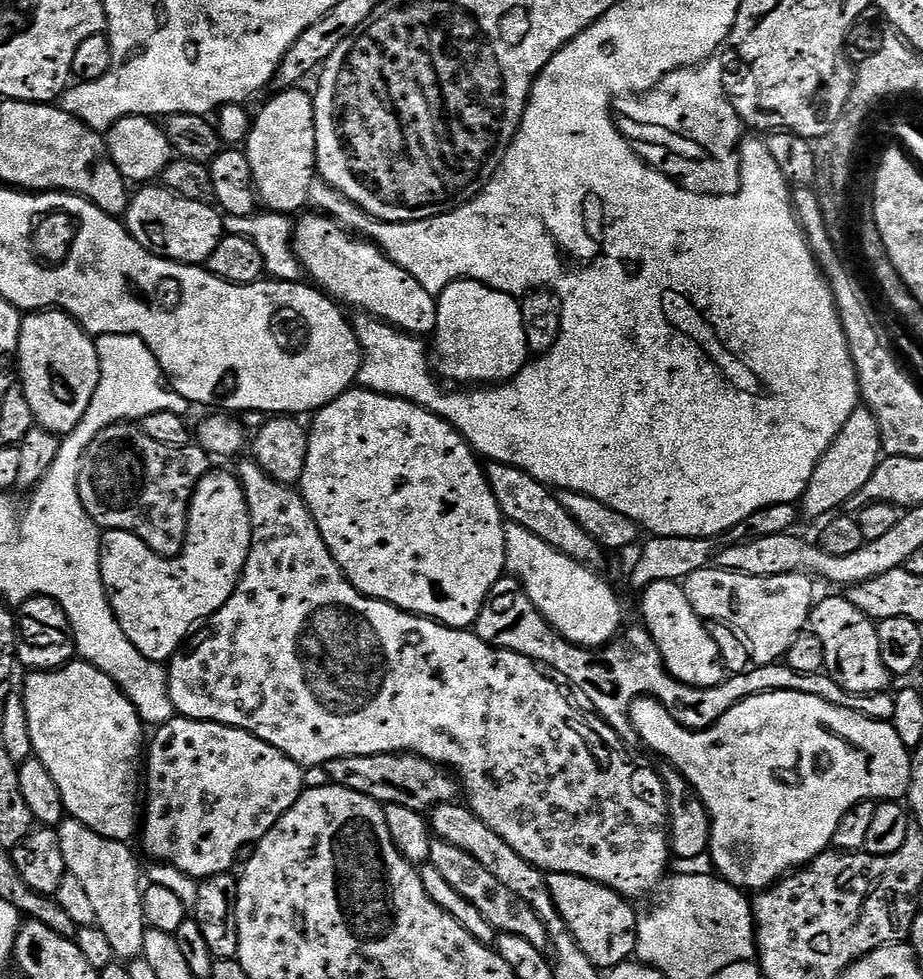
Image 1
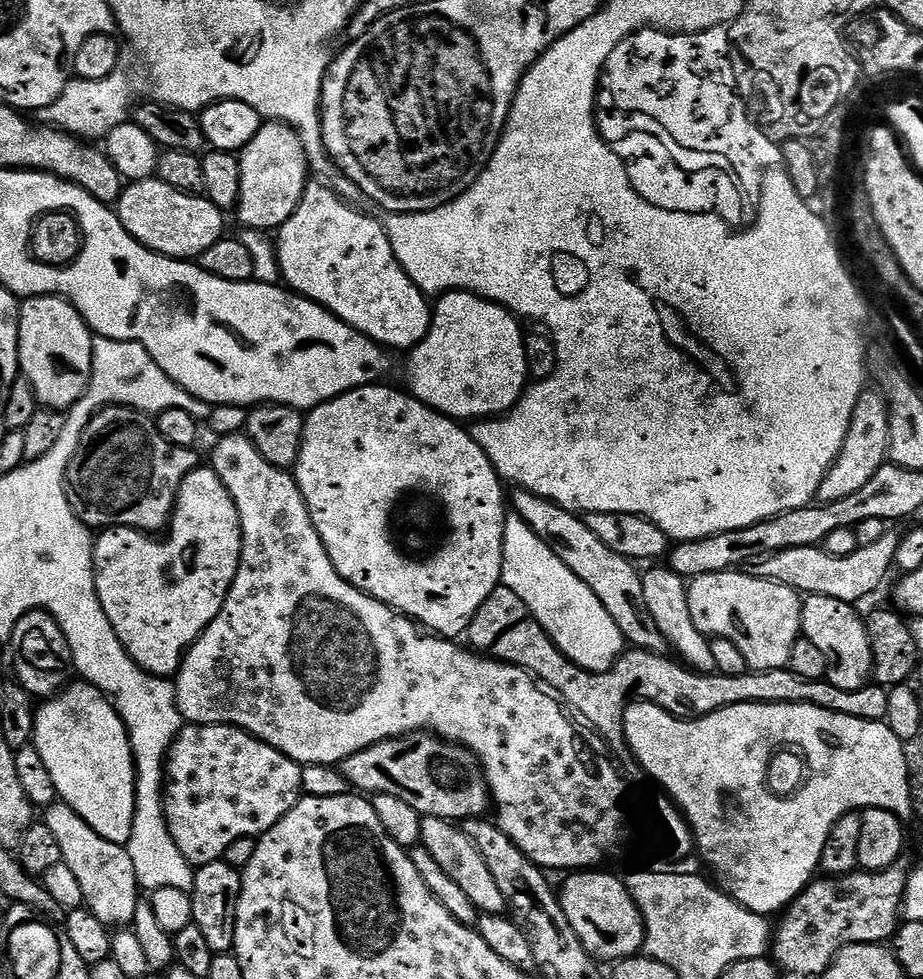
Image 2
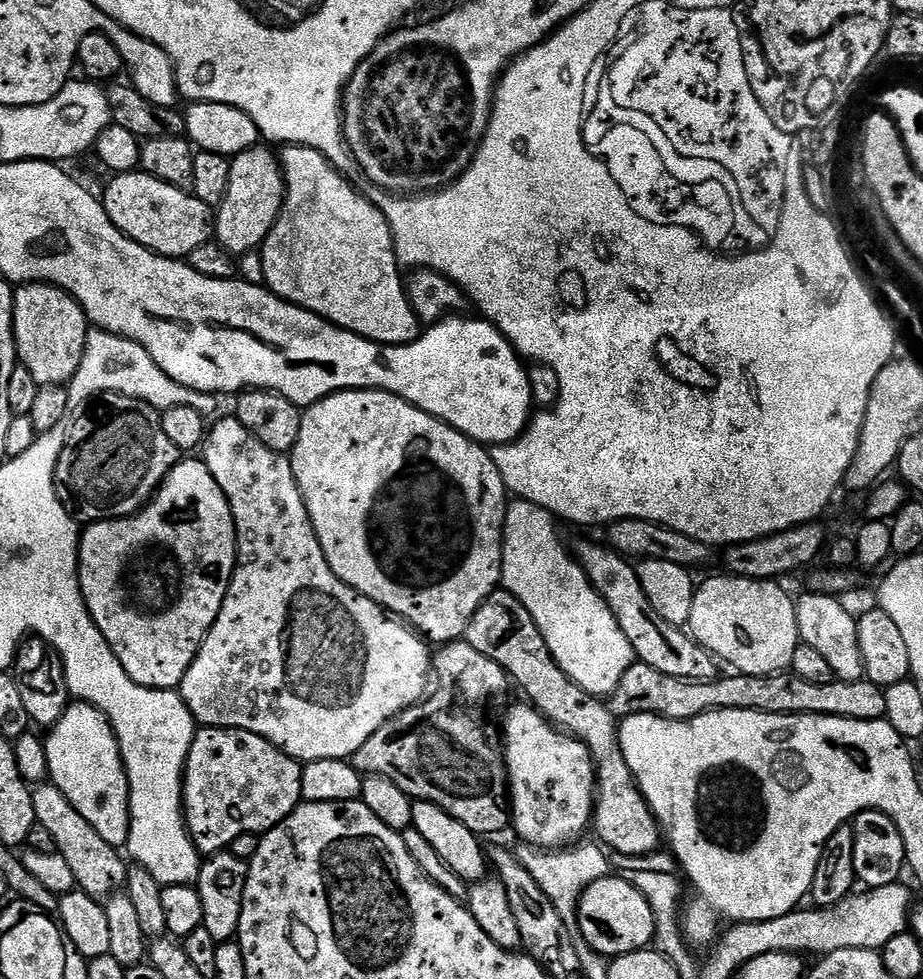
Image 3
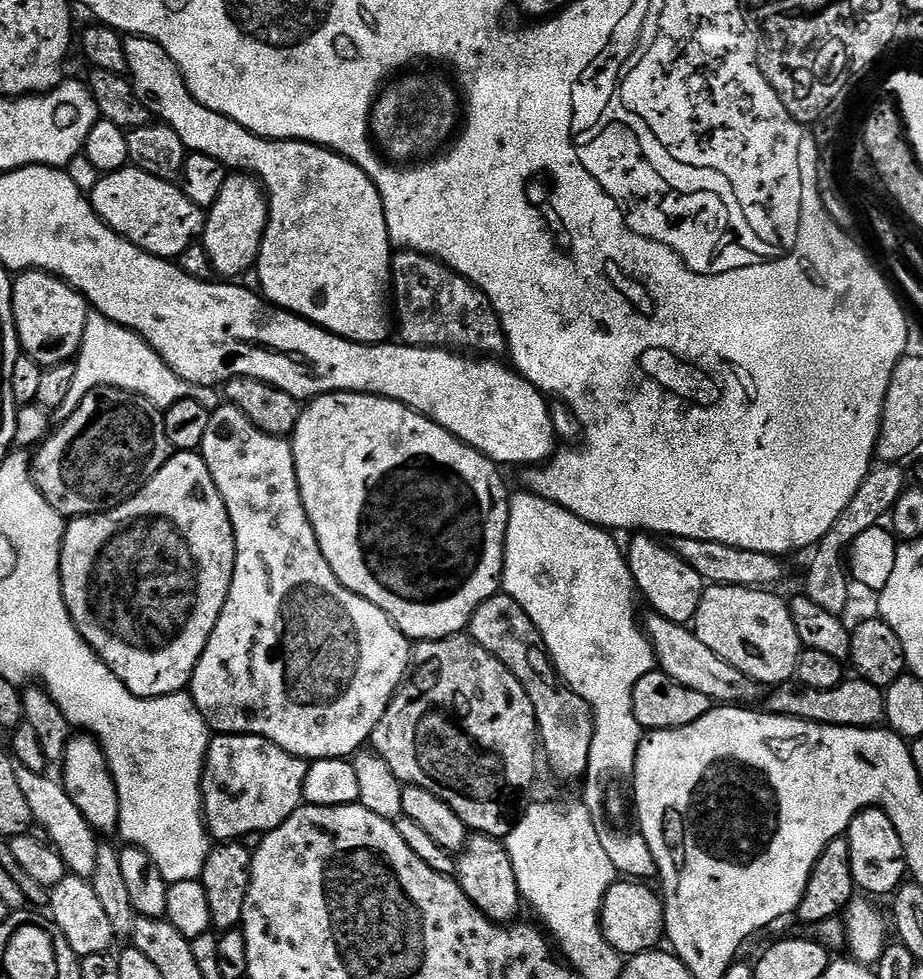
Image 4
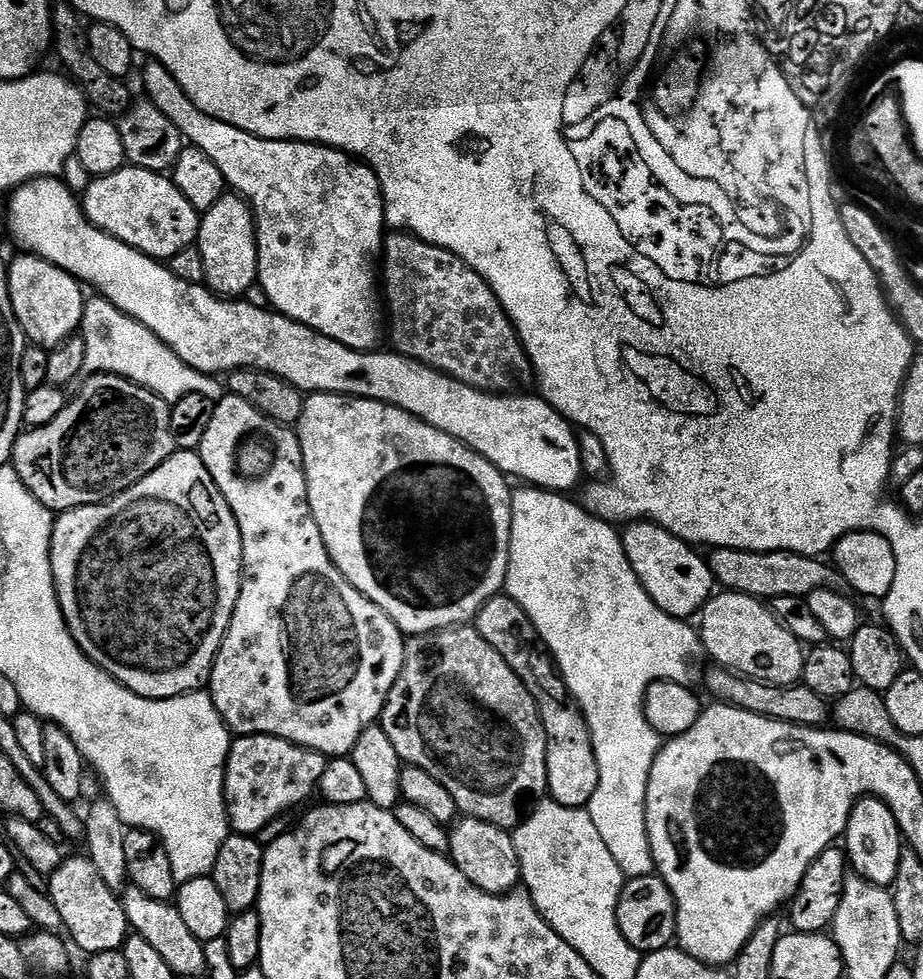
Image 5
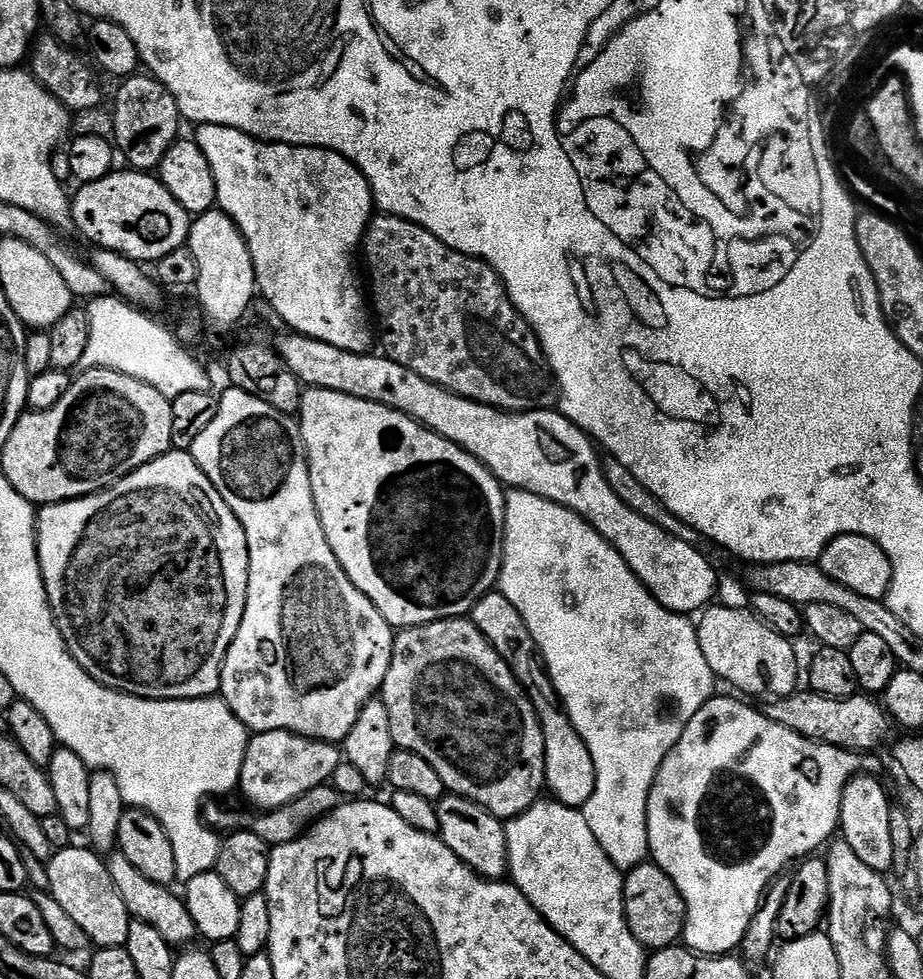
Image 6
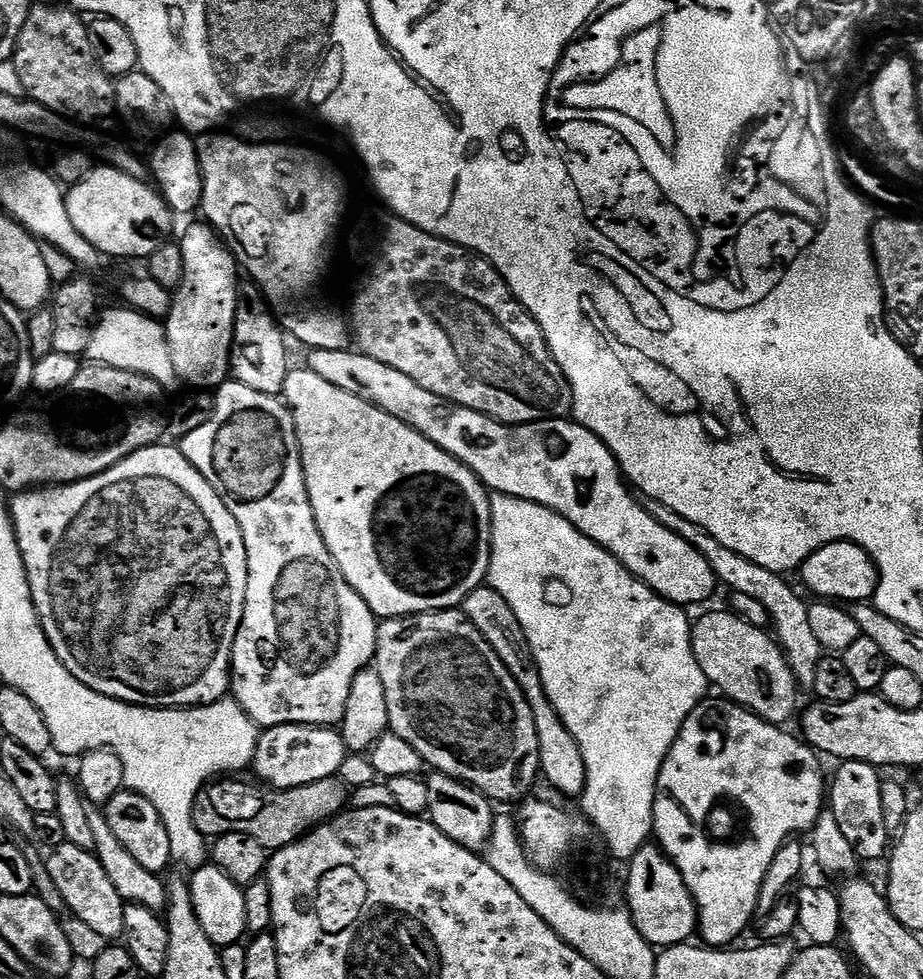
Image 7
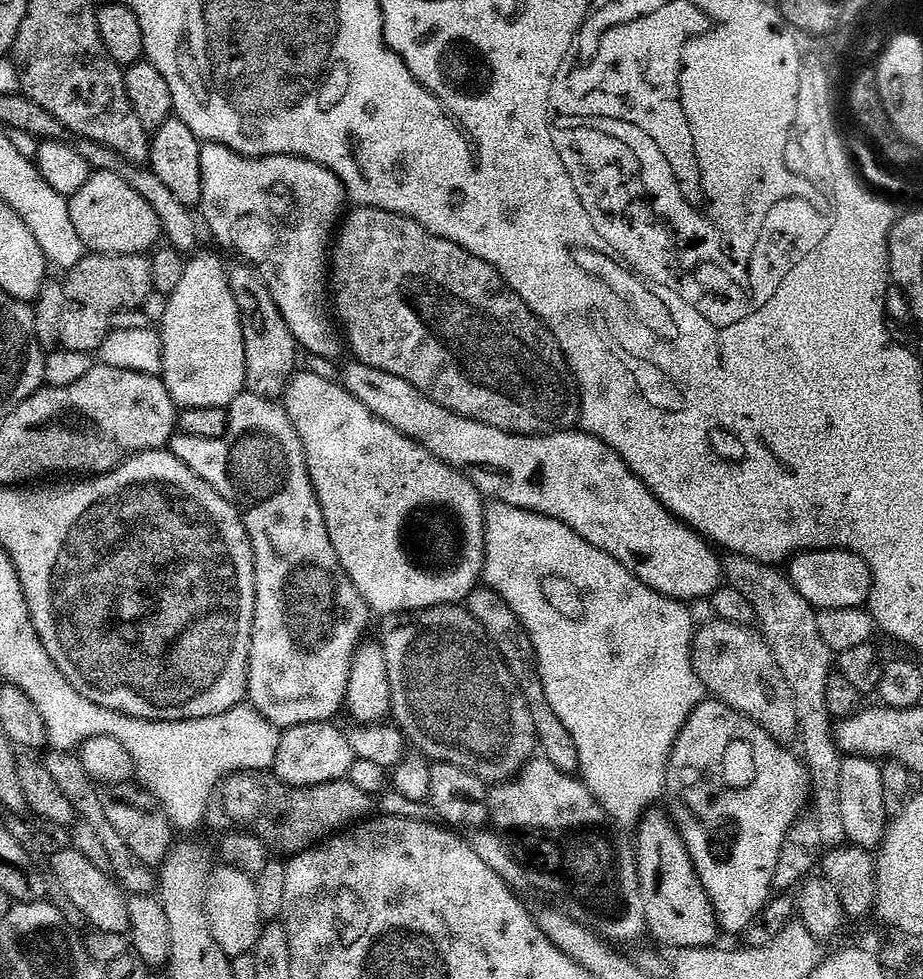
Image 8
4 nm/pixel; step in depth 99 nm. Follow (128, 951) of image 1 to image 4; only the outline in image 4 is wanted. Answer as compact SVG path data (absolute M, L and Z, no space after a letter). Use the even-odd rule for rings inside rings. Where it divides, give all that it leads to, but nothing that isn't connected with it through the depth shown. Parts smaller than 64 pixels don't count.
M17 767L16 773L18 774L18 786L22 789L22 794L26 794L26 802L30 802L33 821L37 825L41 824L48 831L47 839L56 849L56 853L63 858L69 873L85 878L92 877L98 866L98 850L101 841L98 839L96 829L91 828L86 822L82 810L74 806L63 783L59 779L51 780L44 772L35 772L21 767Z

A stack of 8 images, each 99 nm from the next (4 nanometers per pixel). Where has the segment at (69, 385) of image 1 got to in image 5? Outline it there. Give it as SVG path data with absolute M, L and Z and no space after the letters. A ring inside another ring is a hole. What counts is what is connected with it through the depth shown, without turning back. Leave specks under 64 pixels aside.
M20 254L17 257L16 261L8 264L8 289L12 309L25 337L35 347L51 350L62 341L77 335L78 329L85 323L85 289L69 272L46 262L41 256Z

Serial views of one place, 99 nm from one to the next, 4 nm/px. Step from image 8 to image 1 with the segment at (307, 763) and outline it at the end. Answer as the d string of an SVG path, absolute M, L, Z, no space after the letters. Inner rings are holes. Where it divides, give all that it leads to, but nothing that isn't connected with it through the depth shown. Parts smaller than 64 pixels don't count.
M176 714L165 724L159 725L153 732L156 733L153 736L151 733L150 743L146 748L148 765L145 768L143 765L142 768L142 831L139 833L139 836L141 835L140 840L144 843L145 854L156 859L153 861L169 868L176 868L177 871L192 877L197 882L209 880L211 876L217 876L223 872L231 873L233 871L232 863L235 862L236 855L244 847L247 849L263 838L280 821L281 814L290 810L290 806L294 806L294 802L305 789L304 768L301 765L294 763L290 757L279 752L274 746L262 742L254 734L250 734L241 728L231 728L225 724L215 724L209 720L188 720L185 716Z

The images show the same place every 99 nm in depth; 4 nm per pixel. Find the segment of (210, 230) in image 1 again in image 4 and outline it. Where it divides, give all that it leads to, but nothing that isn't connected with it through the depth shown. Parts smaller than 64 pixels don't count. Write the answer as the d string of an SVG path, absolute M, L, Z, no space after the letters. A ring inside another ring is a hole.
M120 168L117 172L110 172L99 177L100 180L90 188L90 199L92 208L104 223L109 224L119 236L125 236L134 246L151 256L162 256L165 258L179 258L182 250L186 250L191 244L197 243L198 237L204 231L206 219L205 209L199 208L190 198L186 198L183 187L175 183L159 180L142 170L133 168Z

